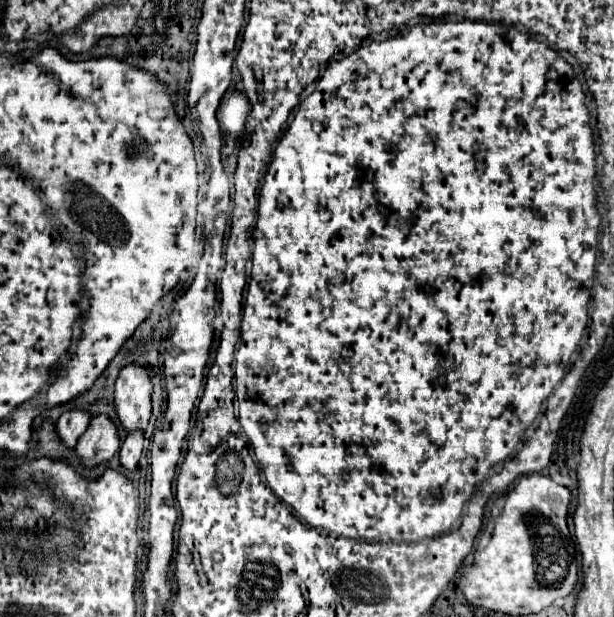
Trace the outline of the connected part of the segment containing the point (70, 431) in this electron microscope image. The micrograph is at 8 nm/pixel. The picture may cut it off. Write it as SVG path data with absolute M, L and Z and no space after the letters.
M71 411L71 413L63 413L57 421L57 435L61 439L61 443L67 449L75 449L77 439L87 431L87 423L91 421L91 417L83 411Z

